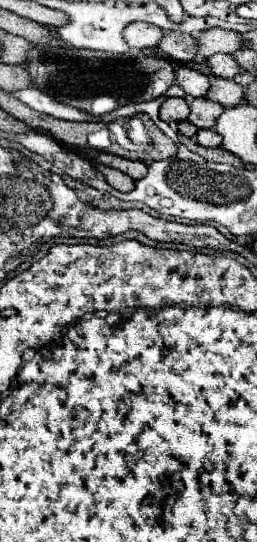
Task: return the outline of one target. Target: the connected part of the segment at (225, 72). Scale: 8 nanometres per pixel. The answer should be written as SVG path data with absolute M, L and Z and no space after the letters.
M214 54L208 58L208 64L210 64L214 76L234 78L240 72L240 66L238 66L238 62L234 62L232 54Z

